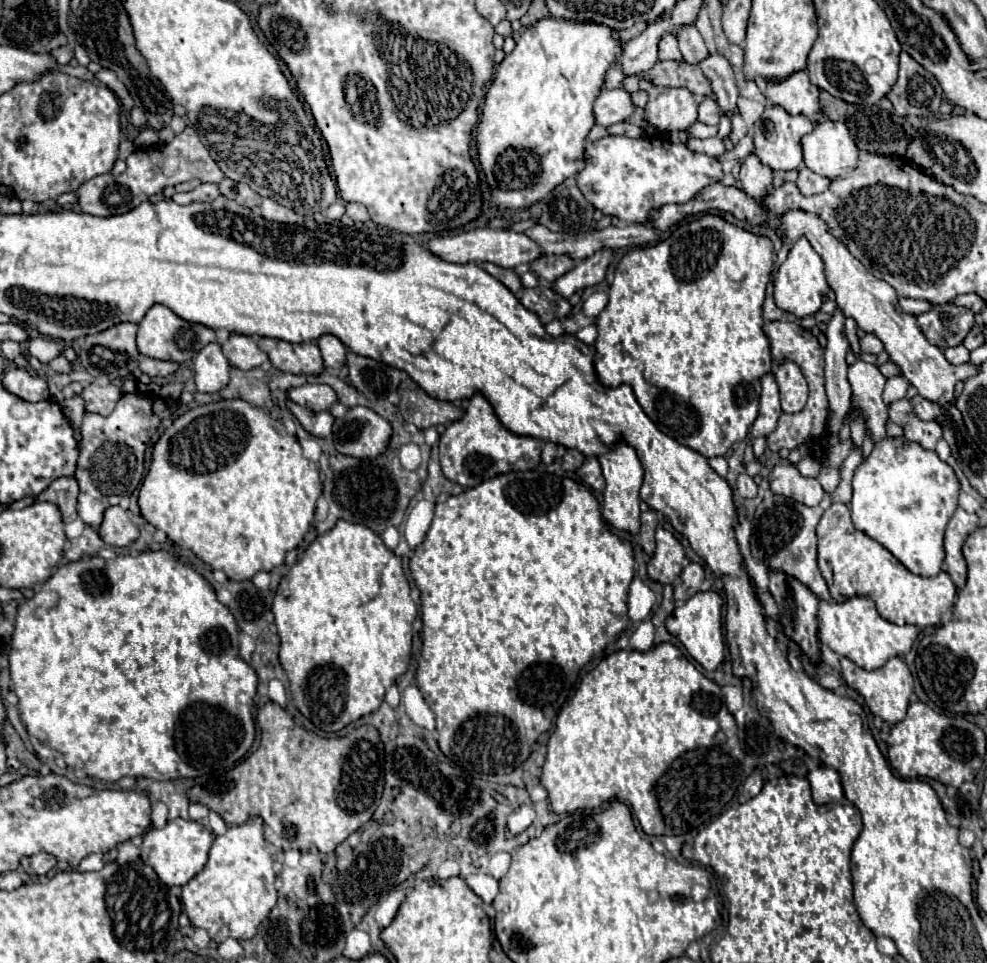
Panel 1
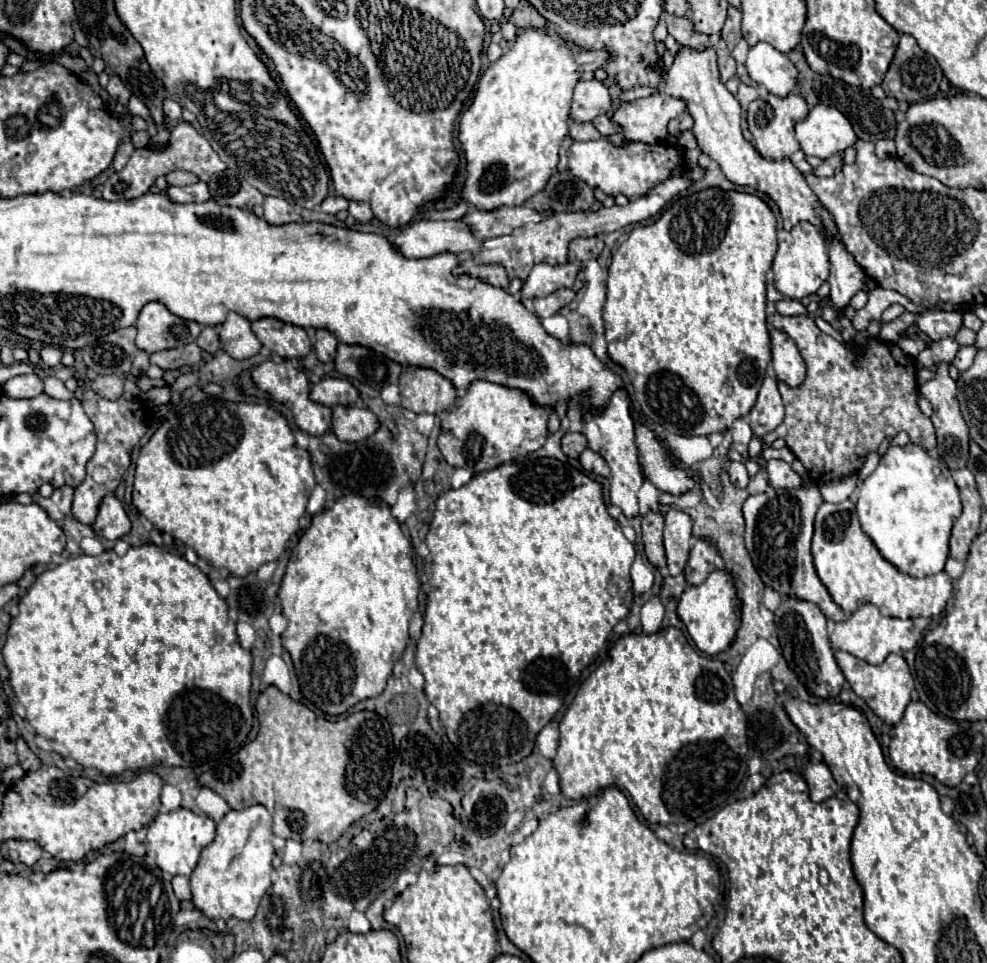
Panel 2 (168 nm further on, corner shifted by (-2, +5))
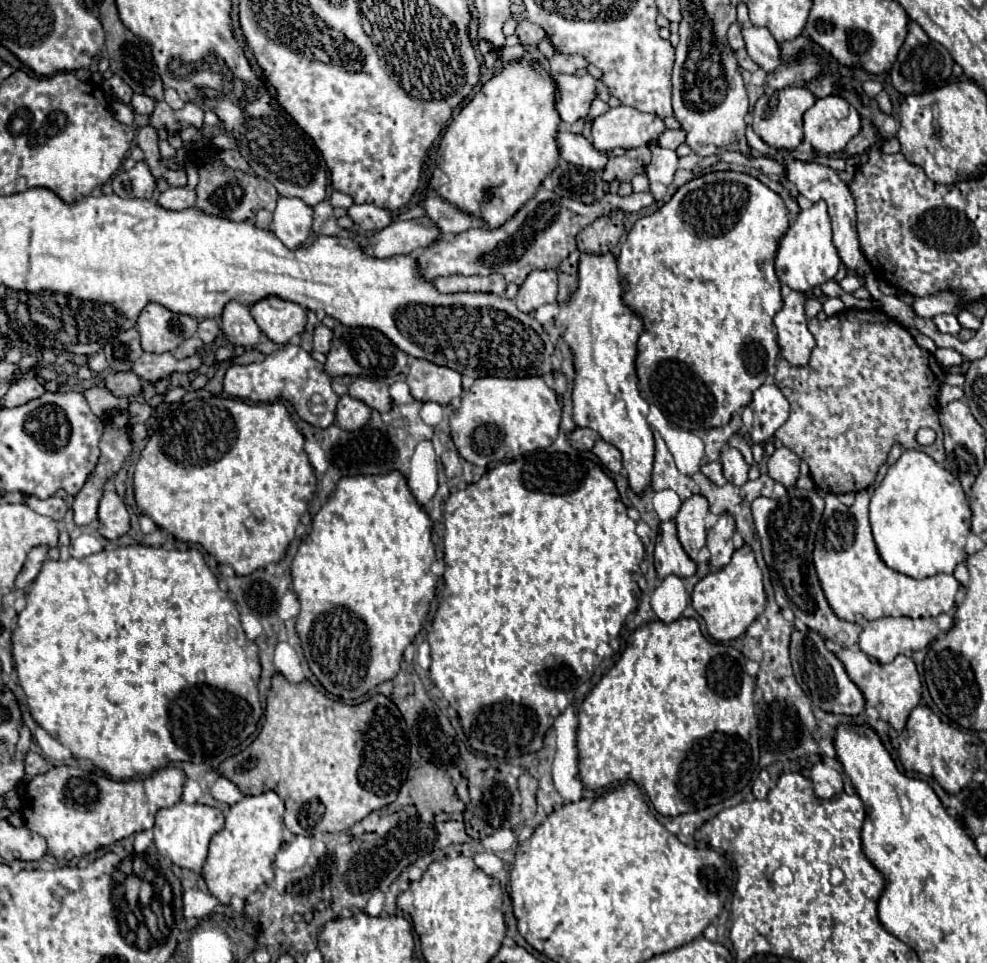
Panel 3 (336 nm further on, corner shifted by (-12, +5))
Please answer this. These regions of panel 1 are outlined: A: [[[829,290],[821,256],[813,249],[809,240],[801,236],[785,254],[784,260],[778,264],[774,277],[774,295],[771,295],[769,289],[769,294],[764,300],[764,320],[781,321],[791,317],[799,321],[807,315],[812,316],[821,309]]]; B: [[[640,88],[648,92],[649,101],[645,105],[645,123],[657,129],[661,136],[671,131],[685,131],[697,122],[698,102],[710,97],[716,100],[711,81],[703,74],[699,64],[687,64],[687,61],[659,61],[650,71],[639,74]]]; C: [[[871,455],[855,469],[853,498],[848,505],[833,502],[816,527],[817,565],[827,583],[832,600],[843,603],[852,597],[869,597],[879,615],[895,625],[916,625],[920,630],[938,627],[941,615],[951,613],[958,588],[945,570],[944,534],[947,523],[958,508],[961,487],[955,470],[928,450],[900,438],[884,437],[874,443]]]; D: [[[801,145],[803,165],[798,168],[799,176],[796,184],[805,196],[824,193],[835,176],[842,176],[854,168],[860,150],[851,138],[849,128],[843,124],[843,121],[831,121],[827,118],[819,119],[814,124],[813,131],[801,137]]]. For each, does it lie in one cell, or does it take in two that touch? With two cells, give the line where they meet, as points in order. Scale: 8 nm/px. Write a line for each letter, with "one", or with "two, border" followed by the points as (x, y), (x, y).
A: two, border (773, 295), (774, 302), (789, 316)
B: two, border (641, 79), (647, 79), (659, 86), (685, 87), (697, 102)
C: two, border (848, 505), (852, 524), (882, 544), (915, 574), (933, 576), (943, 567)
D: two, border (803, 165), (820, 175), (828, 176), (832, 179)

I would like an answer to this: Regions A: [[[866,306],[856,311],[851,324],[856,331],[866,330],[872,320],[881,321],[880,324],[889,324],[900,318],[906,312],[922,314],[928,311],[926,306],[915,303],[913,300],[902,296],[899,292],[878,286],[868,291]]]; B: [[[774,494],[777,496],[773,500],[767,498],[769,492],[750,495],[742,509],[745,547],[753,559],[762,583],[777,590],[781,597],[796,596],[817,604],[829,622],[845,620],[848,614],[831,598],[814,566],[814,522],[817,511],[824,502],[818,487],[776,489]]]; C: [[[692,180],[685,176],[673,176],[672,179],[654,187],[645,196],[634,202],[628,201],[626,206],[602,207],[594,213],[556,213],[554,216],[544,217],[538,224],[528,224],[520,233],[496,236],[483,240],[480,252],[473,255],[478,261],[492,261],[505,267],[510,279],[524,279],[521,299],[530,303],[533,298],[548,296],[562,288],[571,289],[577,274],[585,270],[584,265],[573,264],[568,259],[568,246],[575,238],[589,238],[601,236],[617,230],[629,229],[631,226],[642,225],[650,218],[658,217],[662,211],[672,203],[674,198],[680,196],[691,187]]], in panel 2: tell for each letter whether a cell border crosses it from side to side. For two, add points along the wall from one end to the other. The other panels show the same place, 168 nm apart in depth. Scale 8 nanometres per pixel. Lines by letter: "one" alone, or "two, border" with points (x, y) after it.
A: two, border (906, 310), (899, 303), (891, 303), (880, 314), (880, 319)
B: one
C: two, border (568, 261), (554, 265), (537, 263), (526, 276), (526, 279)

